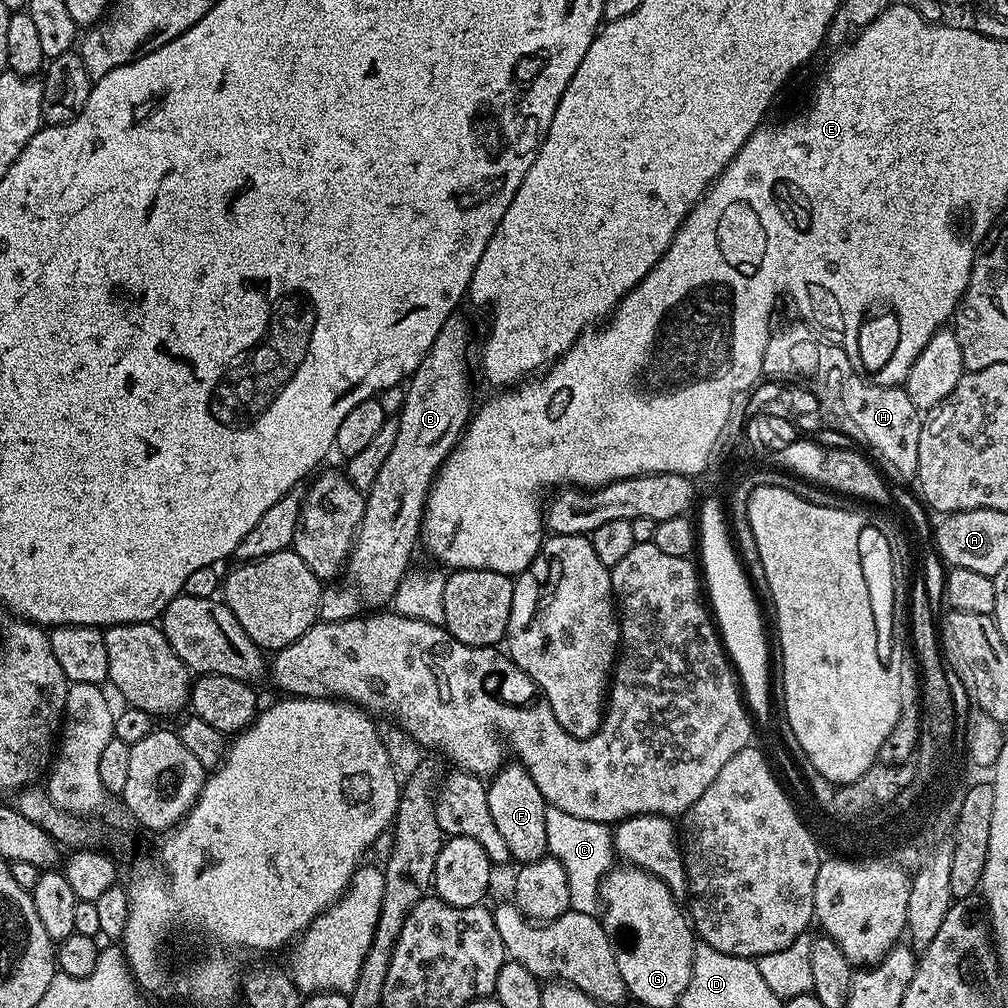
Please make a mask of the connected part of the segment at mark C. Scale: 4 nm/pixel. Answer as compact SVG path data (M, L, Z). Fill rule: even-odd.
M549 806L546 810L546 842L548 855L562 862L566 870L566 882L570 882L571 911L596 916L602 908L600 884L614 867L613 829L586 818L574 818L574 814L566 814L566 810Z

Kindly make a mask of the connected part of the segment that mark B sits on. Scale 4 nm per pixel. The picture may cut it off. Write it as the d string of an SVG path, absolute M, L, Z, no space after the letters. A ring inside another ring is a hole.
M454 314L442 330L438 330L434 346L430 346L418 370L408 377L404 390L404 405L396 420L398 439L386 462L382 462L374 486L366 489L362 522L348 556L346 571L339 582L320 589L318 617L323 623L342 622L387 605L411 567L410 556L422 532L428 491L470 419L468 328L459 320L459 315Z

